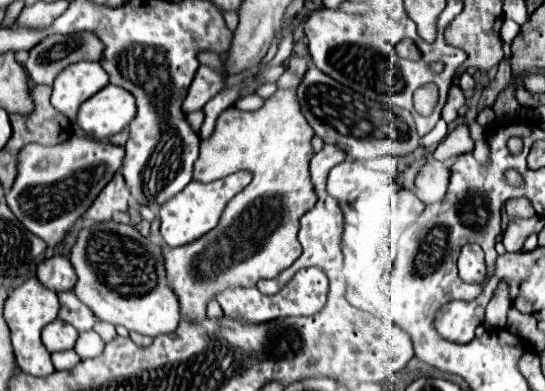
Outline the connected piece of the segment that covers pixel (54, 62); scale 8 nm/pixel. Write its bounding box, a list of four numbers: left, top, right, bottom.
[24,33,102,85]

